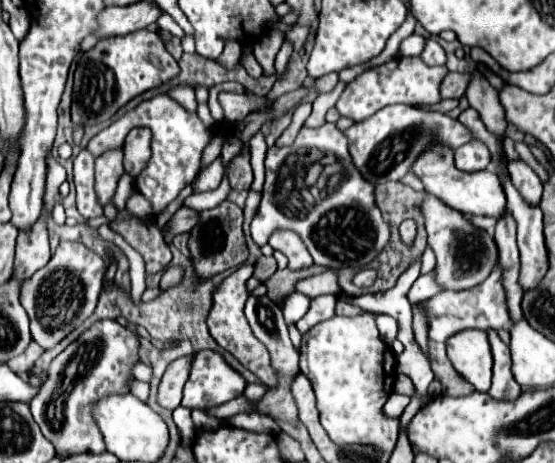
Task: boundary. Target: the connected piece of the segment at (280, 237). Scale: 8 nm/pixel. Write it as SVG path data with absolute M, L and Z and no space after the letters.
M276 230L270 236L268 244L274 250L280 250L286 254L290 270L302 270L302 268L308 268L312 264L310 252L306 250L302 238L298 238L298 234L294 234L292 230Z

